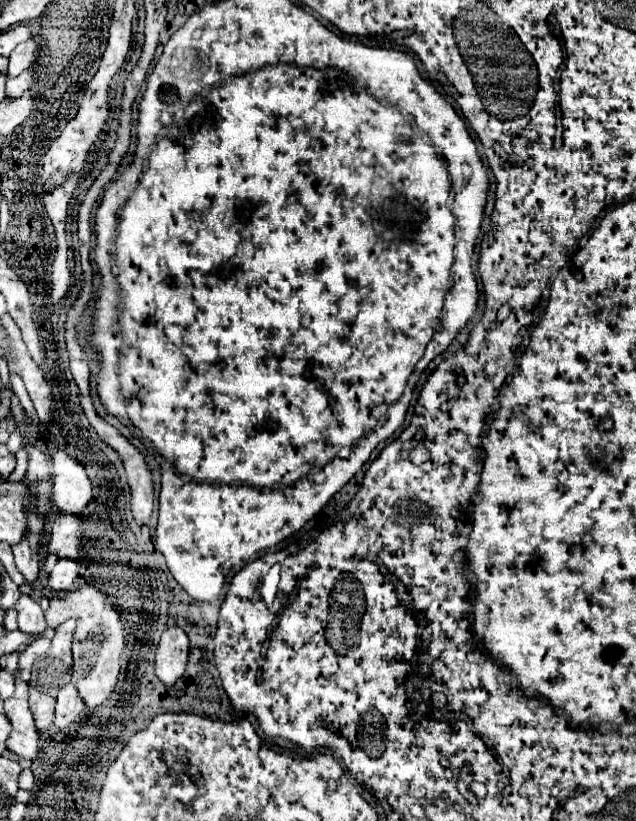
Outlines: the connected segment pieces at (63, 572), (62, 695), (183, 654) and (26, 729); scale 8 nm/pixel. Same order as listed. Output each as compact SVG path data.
M58 560L54 570L48 574L48 586L54 592L70 590L76 576L78 576L78 562L74 562L74 560Z
M66 684L64 688L58 690L56 696L56 708L54 708L54 724L60 729L66 728L76 718L80 718L80 714L86 710L82 698L78 696L78 690L74 688L74 684Z
M166 628L156 648L156 676L164 684L174 684L186 670L186 660L190 652L190 642L184 630Z
M16 680L16 692L4 700L4 714L10 718L12 732L8 738L8 750L20 758L32 760L38 754L38 730L34 726L32 712L28 708L28 684Z

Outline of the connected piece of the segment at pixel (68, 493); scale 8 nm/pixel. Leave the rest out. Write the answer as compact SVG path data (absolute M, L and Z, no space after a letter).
M64 450L50 452L54 464L54 504L70 514L80 514L92 500L92 484L84 468L76 464Z

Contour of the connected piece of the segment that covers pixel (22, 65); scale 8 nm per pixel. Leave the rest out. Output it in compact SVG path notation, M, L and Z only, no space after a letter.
M32 40L22 42L12 54L10 54L10 64L8 64L8 78L18 76L20 72L28 70L34 64L36 58L36 44Z

